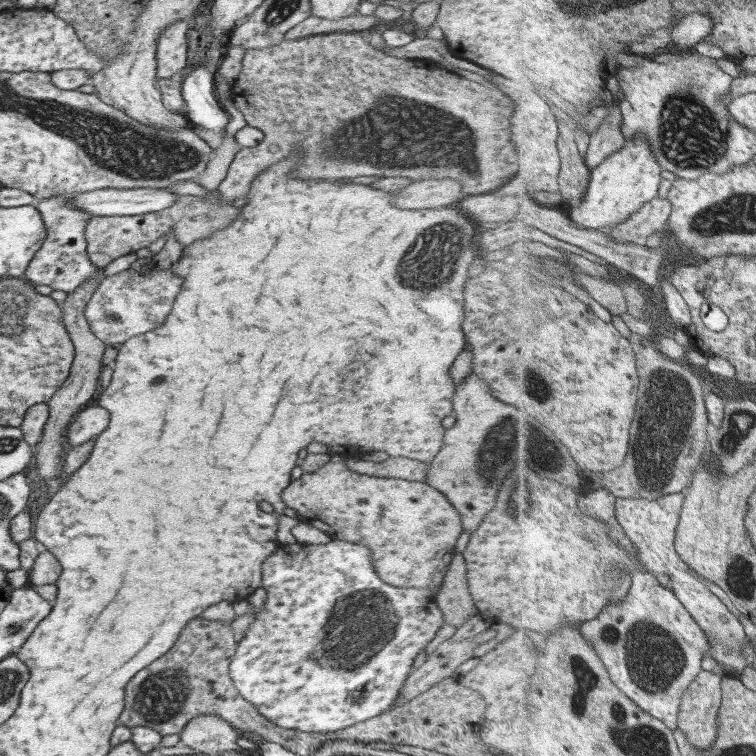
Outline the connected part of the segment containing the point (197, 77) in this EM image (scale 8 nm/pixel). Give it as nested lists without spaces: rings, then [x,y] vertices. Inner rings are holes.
[[[206,58],[184,78],[181,86],[185,102],[183,113],[193,122],[193,128],[202,127],[225,135],[228,119],[215,87],[218,64],[210,60],[212,58]]]

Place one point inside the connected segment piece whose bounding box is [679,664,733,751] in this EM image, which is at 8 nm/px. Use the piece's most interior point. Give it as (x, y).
(700, 718)

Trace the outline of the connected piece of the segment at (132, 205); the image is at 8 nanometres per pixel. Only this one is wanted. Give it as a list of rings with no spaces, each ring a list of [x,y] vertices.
[[[103,188],[70,197],[68,204],[93,216],[134,216],[170,207],[180,195],[166,188]]]

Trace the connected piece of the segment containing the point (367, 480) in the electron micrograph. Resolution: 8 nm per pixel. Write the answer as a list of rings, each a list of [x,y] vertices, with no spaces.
[[[328,454],[327,462],[315,472],[302,474],[283,491],[286,507],[297,511],[298,518],[314,528],[322,529],[334,540],[366,546],[372,554],[372,564],[386,584],[398,588],[428,588],[436,590],[443,584],[448,572],[458,537],[463,533],[461,517],[452,504],[436,488],[424,481],[399,478],[374,477],[358,474],[348,469],[344,455]]]

